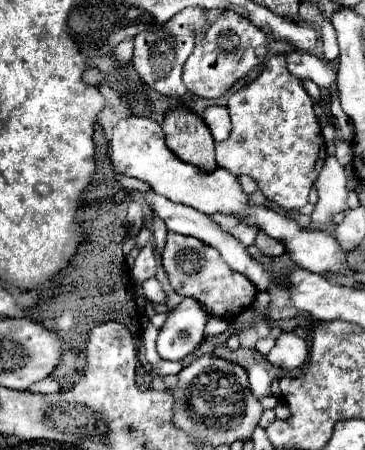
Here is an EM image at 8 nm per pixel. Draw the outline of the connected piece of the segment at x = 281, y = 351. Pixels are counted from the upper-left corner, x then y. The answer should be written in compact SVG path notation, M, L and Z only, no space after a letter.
M282 332L276 338L274 348L268 352L268 360L284 370L296 370L306 362L308 344L296 332Z

